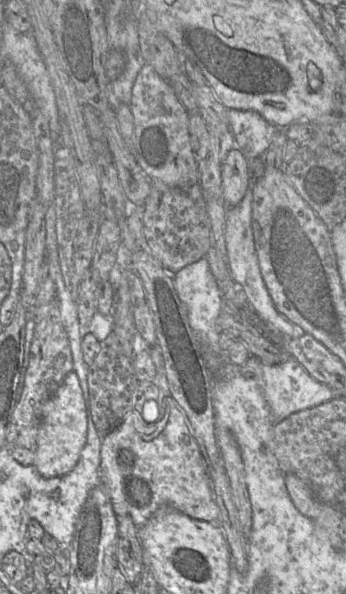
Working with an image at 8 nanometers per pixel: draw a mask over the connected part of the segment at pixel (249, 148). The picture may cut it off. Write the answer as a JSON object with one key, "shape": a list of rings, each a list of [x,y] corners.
{"shape":[[[228,109],[230,131],[237,148],[247,160],[264,157],[275,133],[280,129],[254,111]]]}

